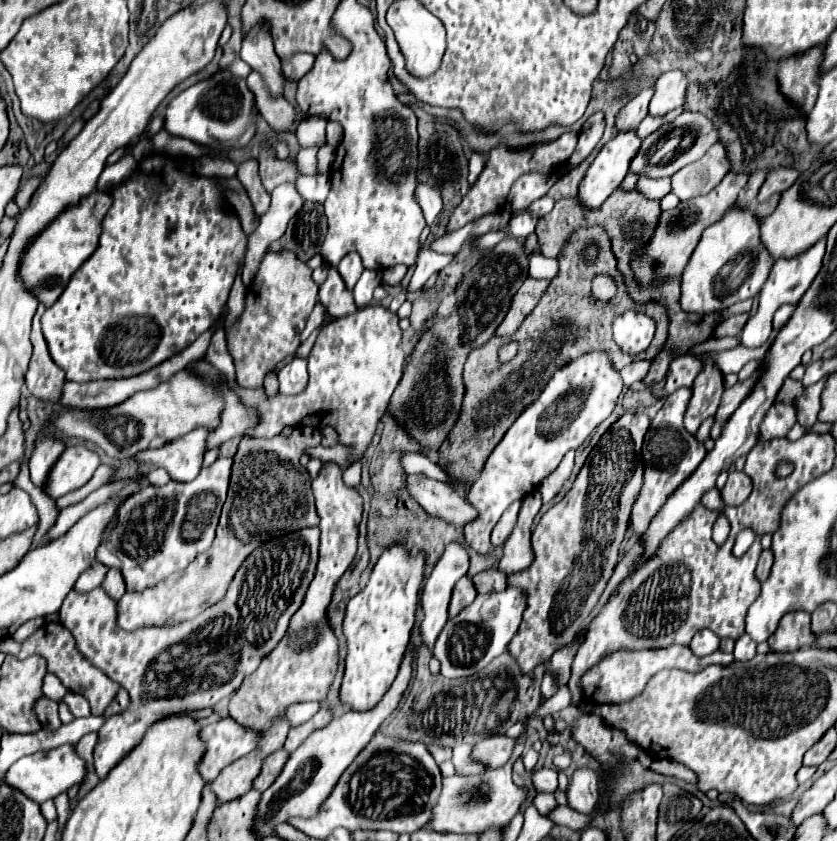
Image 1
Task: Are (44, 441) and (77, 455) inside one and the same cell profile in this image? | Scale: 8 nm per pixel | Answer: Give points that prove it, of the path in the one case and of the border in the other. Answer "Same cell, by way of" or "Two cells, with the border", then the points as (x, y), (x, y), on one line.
Two cells, with the border (43, 490), (48, 485), (48, 477), (50, 477), (53, 466), (56, 466), (56, 461), (60, 460), (60, 455), (64, 453), (67, 445)

